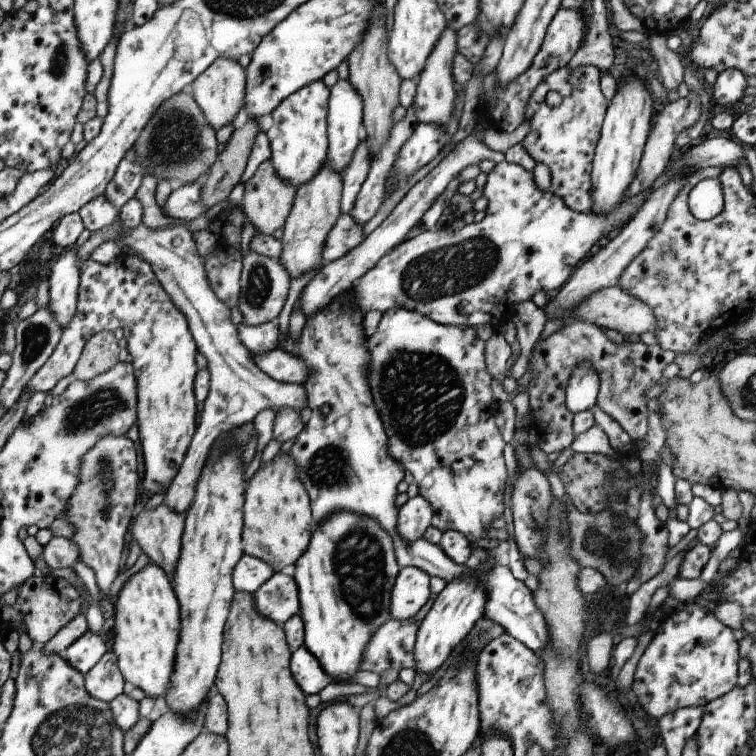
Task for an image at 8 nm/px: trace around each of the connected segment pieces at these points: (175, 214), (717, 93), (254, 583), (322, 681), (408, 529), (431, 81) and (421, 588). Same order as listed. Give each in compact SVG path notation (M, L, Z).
M202 179L191 184L174 186L167 200L163 202L163 210L160 212L181 223L203 215L209 208L201 204L201 183Z
M727 68L717 74L712 86L711 95L716 111L722 110L721 108L739 107L746 87L745 76L739 70Z
M243 554L233 571L231 580L234 592L247 592L253 594L261 584L264 584L274 574L269 564L265 564L257 558Z
M303 646L291 654L288 666L293 681L305 695L318 694L327 684L332 683L317 660Z
M417 495L409 498L397 510L397 532L401 540L417 540L431 524L433 510L423 496Z
M446 28L441 32L441 36L437 38L437 44L433 46L433 50L427 60L425 60L424 67L421 68L419 76L416 79L416 92L413 100L413 108L415 116L417 116L418 123L437 124L441 128L447 126L451 112L453 112L453 102L457 96L456 85L454 84L451 75L451 64L453 56L456 54L456 32L451 28Z
M414 567L399 570L391 590L389 619L408 620L429 598L429 576Z

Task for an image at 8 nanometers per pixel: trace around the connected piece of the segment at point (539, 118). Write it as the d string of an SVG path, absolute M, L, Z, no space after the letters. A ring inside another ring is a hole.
M581 65L577 68L559 68L545 76L537 88L531 92L529 102L525 108L525 119L529 122L529 130L523 136L522 144L525 152L533 158L535 163L541 162L549 168L551 173L550 192L559 196L563 204L574 212L589 213L591 210L591 184L590 171L595 146L598 142L601 110L606 105L604 97L599 89L600 74L597 68L590 65ZM555 91L561 97L557 107L548 108L545 103L547 92Z

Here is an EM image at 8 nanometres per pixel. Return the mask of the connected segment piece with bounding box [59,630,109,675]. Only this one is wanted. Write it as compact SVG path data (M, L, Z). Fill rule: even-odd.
M88 630L59 656L81 675L85 675L108 650L107 637Z

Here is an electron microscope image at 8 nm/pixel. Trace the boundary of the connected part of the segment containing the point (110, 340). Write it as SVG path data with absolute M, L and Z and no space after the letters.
M112 332L93 334L85 342L81 355L72 371L76 380L90 380L112 368L117 362L119 348Z

